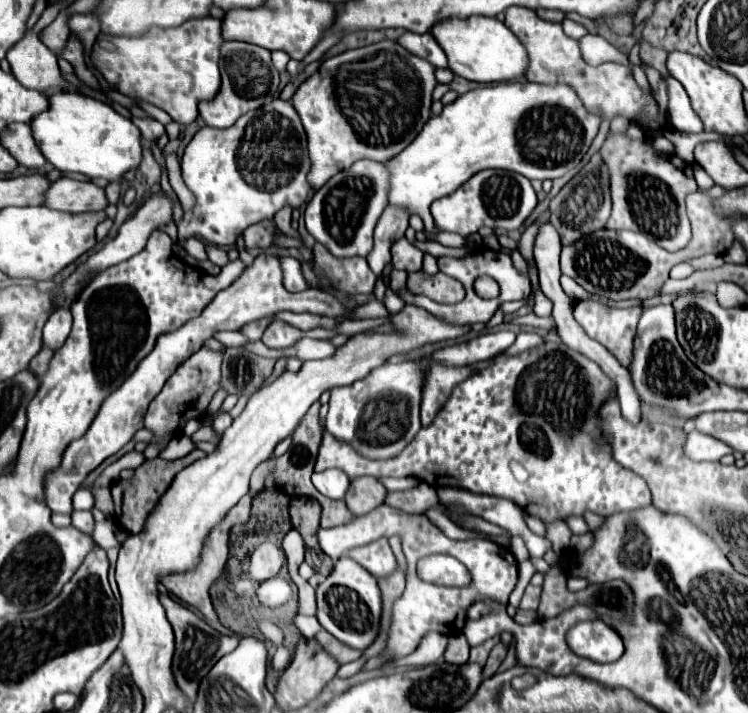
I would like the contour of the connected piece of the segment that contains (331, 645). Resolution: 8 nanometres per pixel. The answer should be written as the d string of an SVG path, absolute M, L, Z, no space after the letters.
M320 631L318 635L316 635L316 639L322 643L322 647L340 663L340 665L344 665L344 663L350 663L350 661L356 661L360 655L362 655L362 651L356 651L356 649L350 649L350 647L346 647L344 643L340 643L340 641L336 641L328 631Z

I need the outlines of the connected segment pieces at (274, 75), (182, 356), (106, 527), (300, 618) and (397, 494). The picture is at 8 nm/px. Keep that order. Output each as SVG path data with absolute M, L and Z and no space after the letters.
M226 41L220 49L220 71L222 71L222 87L218 91L218 97L212 101L202 101L198 105L200 117L208 127L230 127L236 123L236 119L242 113L248 113L252 109L260 109L266 99L276 95L278 91L278 71L270 61L270 51L262 49L258 45L238 45L240 41Z
M258 255L256 261L254 261L250 267L246 267L246 271L244 271L228 289L220 291L220 293L214 297L214 301L212 301L210 305L206 305L204 311L202 311L198 317L186 321L180 329L174 329L174 331L170 331L170 333L166 333L166 335L160 335L158 341L156 341L156 345L154 345L154 349L140 361L140 365L136 367L136 371L134 371L116 391L112 391L112 395L106 397L106 401L100 405L98 415L96 415L96 419L92 421L90 429L88 429L80 439L74 439L74 441L66 447L66 451L62 453L60 465L58 465L52 473L48 473L48 477L46 477L46 481L44 481L44 483L46 483L46 485L44 485L46 505L48 505L52 511L68 513L68 515L70 515L70 511L72 511L72 495L80 489L80 485L82 485L82 481L86 479L86 475L88 475L90 471L94 471L106 457L118 453L118 451L132 439L132 435L134 435L138 429L144 427L144 413L146 413L146 409L148 409L148 403L150 403L150 401L156 397L156 393L164 387L164 381L176 371L176 367L178 367L180 363L184 363L192 353L196 353L196 349L200 349L206 339L214 337L214 333L218 333L218 331L242 329L242 327L244 327L246 323L250 323L250 321L256 321L256 319L262 319L262 317L268 317L268 315L272 315L272 313L280 313L280 311L294 311L294 313L310 311L310 313L320 313L320 315L330 315L330 317L350 317L350 315L352 315L352 309L346 307L344 303L340 303L340 301L338 301L332 293L328 293L328 291L318 293L318 289L308 289L308 291L304 291L304 293L288 293L288 291L282 287L282 269L280 269L278 257L274 257L274 255Z
M108 517L100 523L94 523L92 529L92 539L102 547L102 549L110 549L110 547L118 547L120 543L114 539L114 521Z
M296 615L294 625L298 627L298 631L300 631L306 639L312 639L312 637L322 629L316 617L304 617L304 615Z
M420 483L416 489L408 489L408 491L390 491L386 495L386 503L390 507L396 507L400 511L406 513L424 513L430 507L436 507L438 497L434 487Z

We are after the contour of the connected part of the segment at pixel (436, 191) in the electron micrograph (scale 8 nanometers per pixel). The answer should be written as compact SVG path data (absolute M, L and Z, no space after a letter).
M529 81L501 82L492 86L468 91L460 95L454 103L444 105L442 113L430 117L416 139L396 157L386 161L390 181L388 181L388 205L400 207L410 215L430 215L430 203L434 199L454 193L462 183L466 183L474 173L482 169L506 169L516 171L528 179L556 179L574 169L598 133L600 117L584 109L576 93L566 85L540 85Z

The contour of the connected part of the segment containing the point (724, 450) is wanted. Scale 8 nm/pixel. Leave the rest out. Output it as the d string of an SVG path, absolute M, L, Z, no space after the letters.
M692 431L684 443L684 453L692 461L720 461L724 455L732 453L732 447L714 437Z

